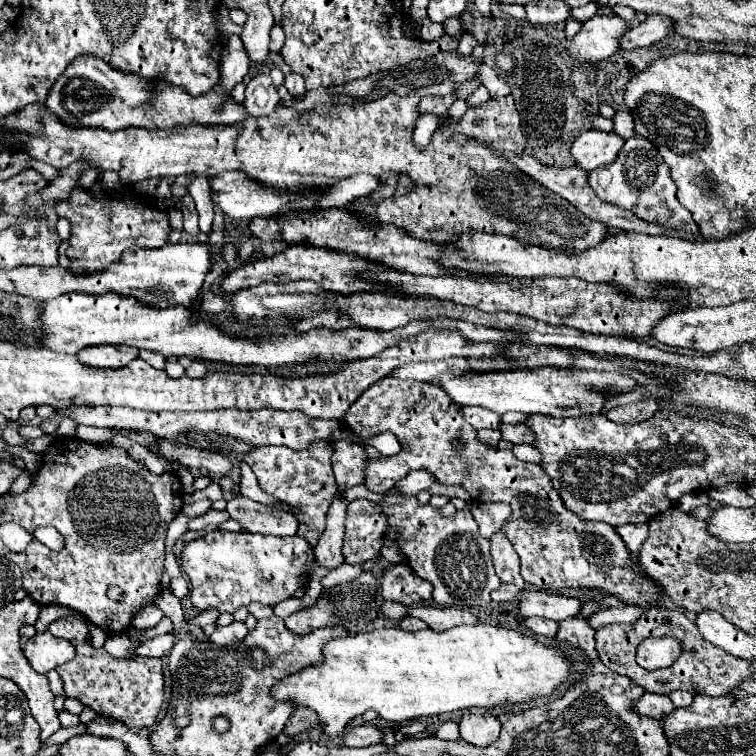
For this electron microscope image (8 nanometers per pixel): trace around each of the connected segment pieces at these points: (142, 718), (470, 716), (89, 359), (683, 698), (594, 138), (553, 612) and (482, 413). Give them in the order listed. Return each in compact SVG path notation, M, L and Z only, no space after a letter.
M79 615L57 619L49 625L49 633L59 639L67 639L75 645L75 657L69 665L57 667L65 683L65 693L79 699L85 707L97 711L97 715L121 719L127 727L153 727L163 705L163 661L153 657L117 659L103 647L95 649L89 641L89 629Z
M467 713L459 721L459 735L471 745L491 745L501 731L501 723L493 713Z
M95 345L79 351L77 359L79 363L95 369L121 369L121 367L127 367L129 361L133 361L137 355L139 355L139 349L135 347Z
M671 691L671 693L669 693L669 699L673 701L675 707L689 707L693 695L687 693L687 691Z
M583 131L573 147L571 147L571 155L575 159L575 163L583 169L583 171L593 171L597 167L609 165L611 161L615 161L619 149L623 147L625 139L617 133L603 133L603 131Z
M529 587L521 593L521 603L519 603L519 615L521 617L547 617L553 621L563 621L567 617L573 617L581 611L581 601L573 597L563 597L563 595L551 595L543 593L537 587Z
M463 407L465 419L479 431L479 429L499 429L501 417L493 411L487 411L483 407Z

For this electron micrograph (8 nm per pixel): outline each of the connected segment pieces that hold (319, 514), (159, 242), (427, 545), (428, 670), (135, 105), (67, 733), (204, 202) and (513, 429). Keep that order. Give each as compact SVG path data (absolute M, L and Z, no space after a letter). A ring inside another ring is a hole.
M315 443L315 447L309 447L307 451L291 451L289 447L283 447L283 457L277 451L269 449L267 457L267 493L275 495L281 503L293 505L299 509L299 531L297 535L307 539L313 547L319 541L323 533L323 523L329 505L333 503L337 495L335 477L331 475L331 445L329 443Z
M83 188L73 190L66 201L57 202L55 211L59 213L59 217L67 217L71 221L71 236L66 255L71 259L71 265L67 269L73 275L105 271L111 263L119 261L121 253L129 247L163 247L169 241L171 233L167 215L157 211L153 205L123 201L117 197L99 203Z
M395 489L381 493L377 505L383 509L387 525L399 533L397 545L407 557L411 569L433 585L433 599L437 605L483 607L491 601L489 595L501 585L501 581L491 563L489 539L479 535L469 509L459 509L455 515L443 517L441 509L421 505L417 497L405 497Z
M461 625L461 627L451 627L447 631L433 631L433 629L425 629L425 631L419 631L419 633L409 633L409 631L403 631L399 627L389 627L389 629L379 629L379 631L371 631L371 633L359 633L359 635L349 635L349 637L343 637L343 639L335 639L331 643L325 645L323 649L323 655L325 655L325 663L321 665L315 665L315 667L307 667L295 675L289 675L287 679L279 681L271 693L275 699L291 699L295 705L305 705L305 707L311 707L315 709L315 713L319 715L321 723L325 725L325 733L327 735L343 735L345 731L345 725L357 717L357 715L363 715L367 709L373 709L379 713L379 717L387 719L387 721L393 721L393 723L405 723L405 721L411 721L411 719L417 719L417 717L427 717L427 715L439 715L439 713L449 713L449 711L459 711L459 709L473 709L473 707L479 707L479 709L505 709L505 707L519 707L523 703L529 703L529 701L535 701L539 697L547 697L551 695L559 685L563 685L569 675L571 675L571 663L569 659L565 657L565 653L553 645L543 645L539 641L535 641L535 637L527 637L515 629L503 629L503 627L493 627L493 625Z
M87 55L75 59L75 63L71 63L71 67L67 67L67 71L57 79L55 87L49 91L45 107L57 115L63 125L101 127L105 131L119 131L125 127L175 127L175 123L189 123L191 119L199 123L237 123L239 119L247 117L243 105L235 103L231 95L223 99L221 91L191 97L187 91L171 87L169 83L147 83L137 75L113 71L113 67L101 59Z
M77 725L77 727L69 727L69 729L61 727L61 729L57 731L57 735L51 737L51 743L43 743L43 747L49 747L49 745L53 745L53 743L65 743L65 741L69 741L71 737L81 735L81 733L85 733L85 725Z
M198 175L187 190L196 203L196 209L199 213L199 229L209 235L212 231L214 209L207 176Z
M503 425L501 435L505 441L511 441L513 445L519 445L519 443L533 445L535 443L535 433L527 425Z

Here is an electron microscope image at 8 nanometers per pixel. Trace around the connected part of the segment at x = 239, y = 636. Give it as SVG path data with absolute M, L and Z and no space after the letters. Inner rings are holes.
M235 621L229 627L217 627L217 631L209 639L211 639L211 643L215 643L219 647L233 647L233 645L237 645L237 643L241 643L245 639L247 631L249 629L245 627L245 623Z

